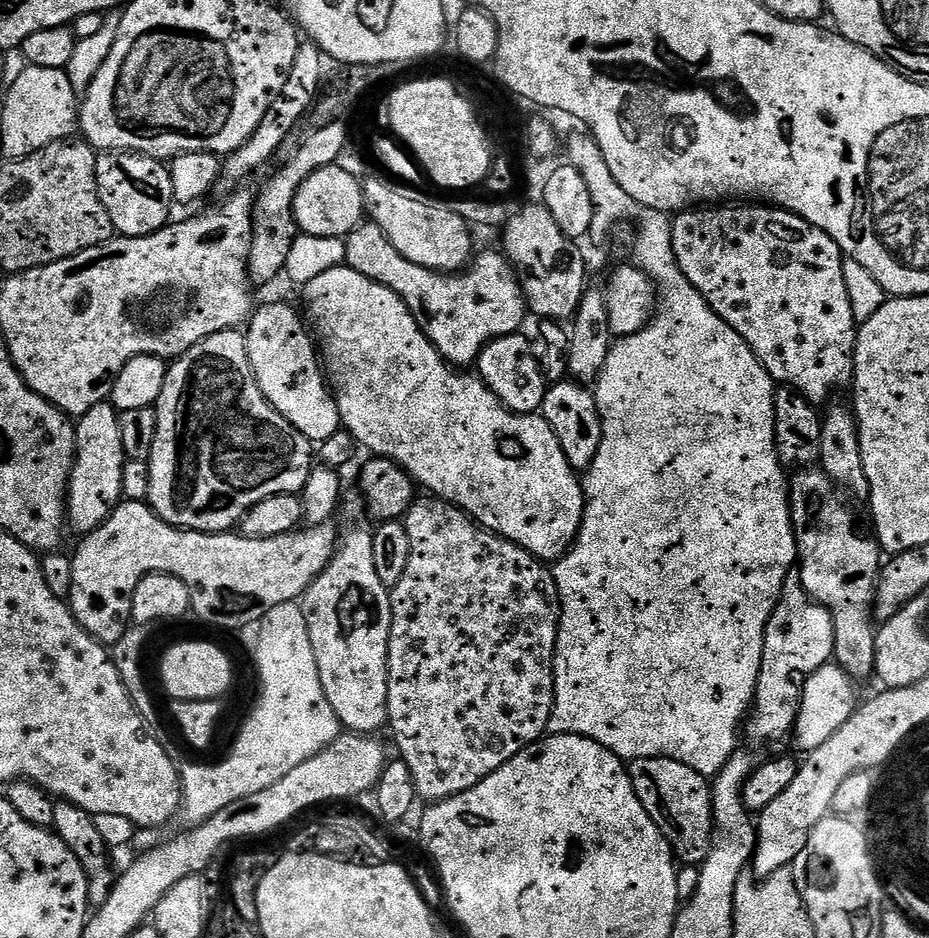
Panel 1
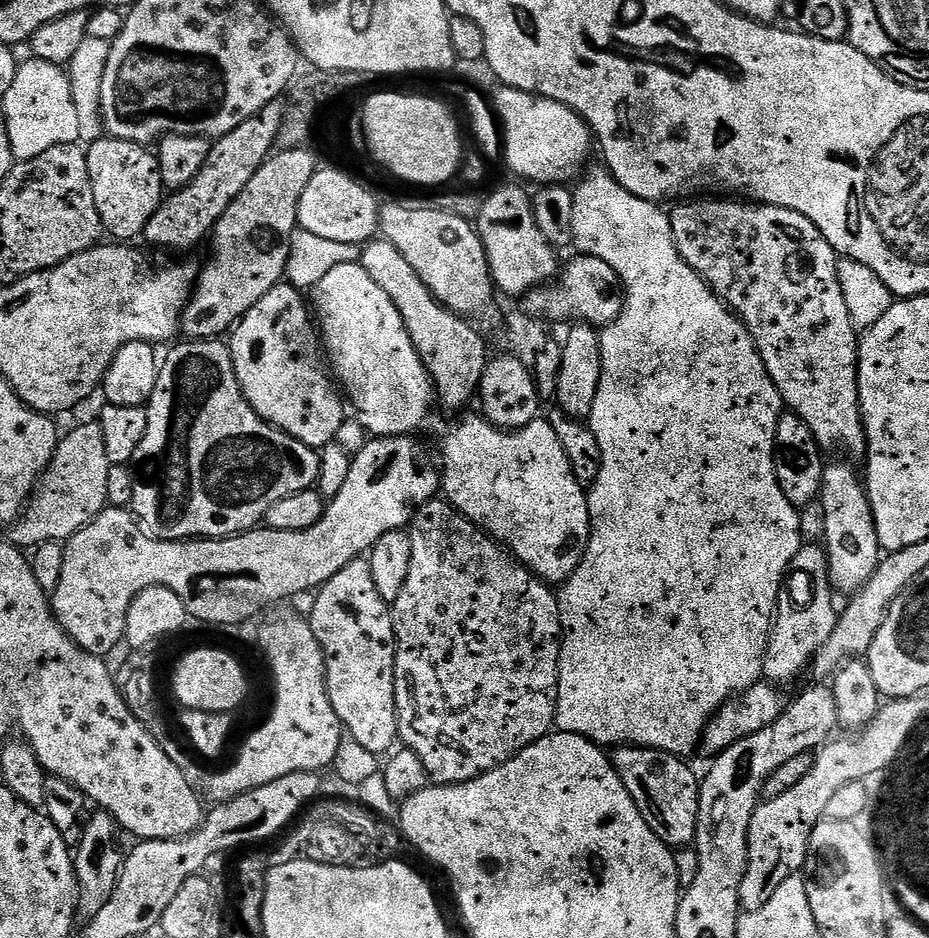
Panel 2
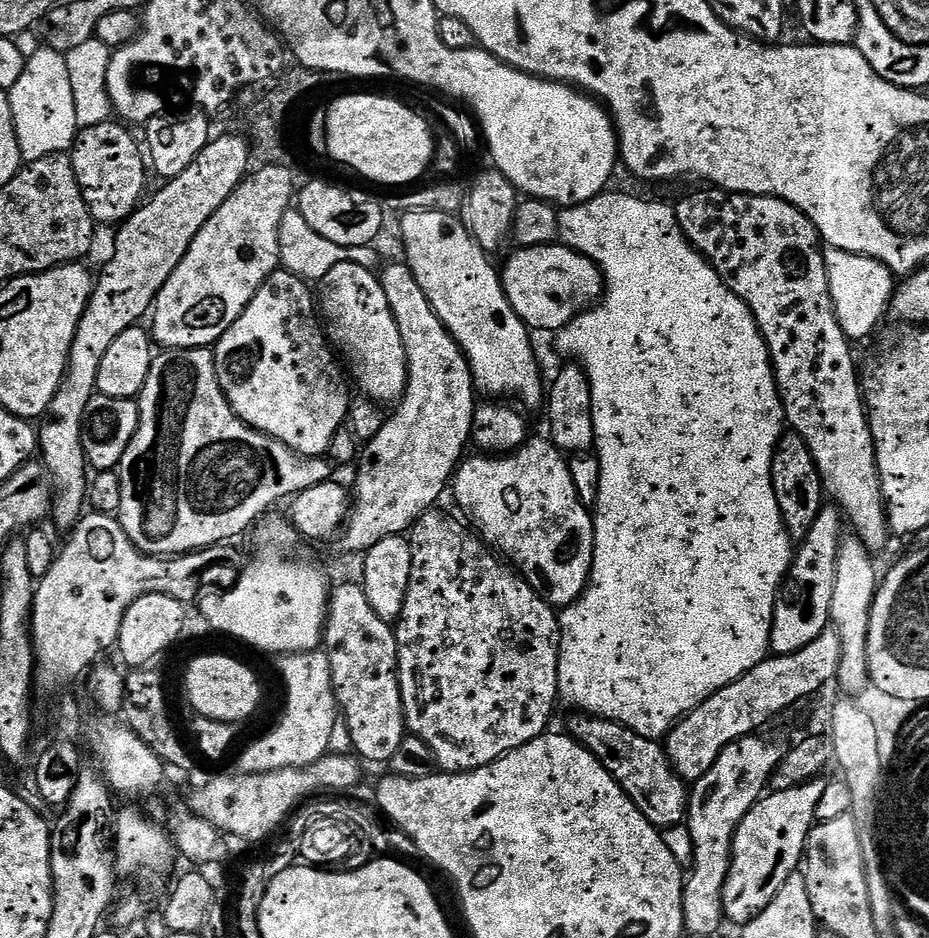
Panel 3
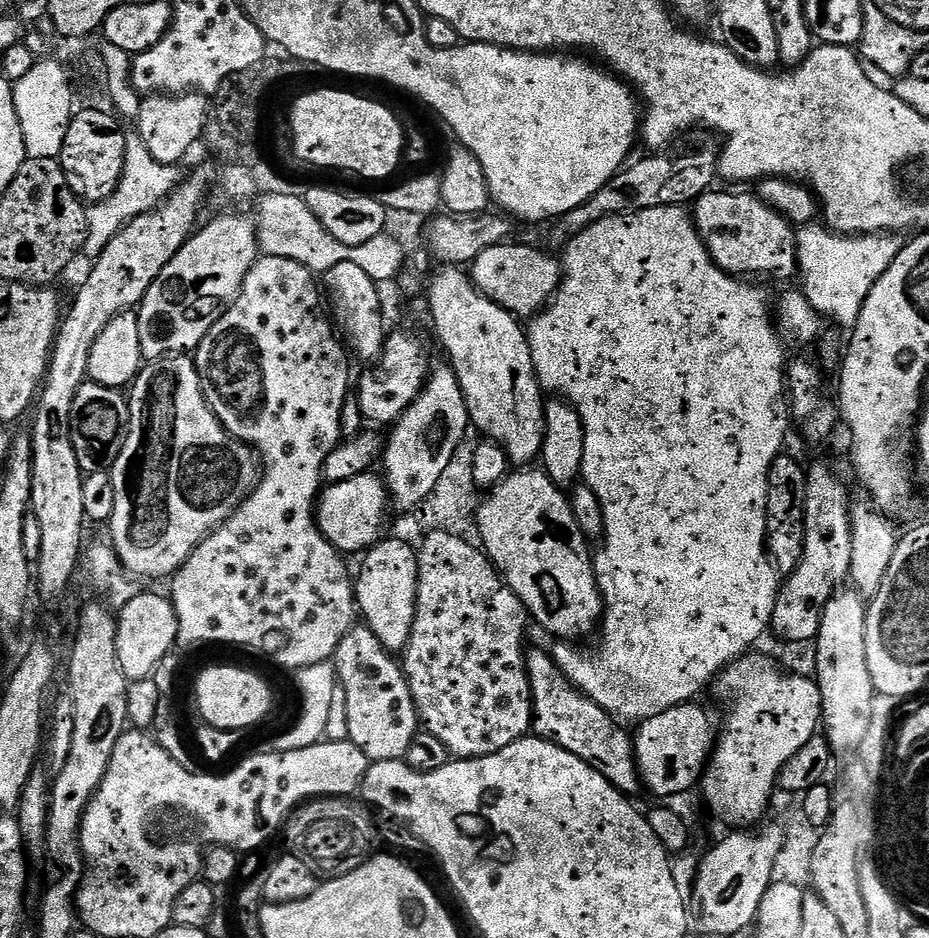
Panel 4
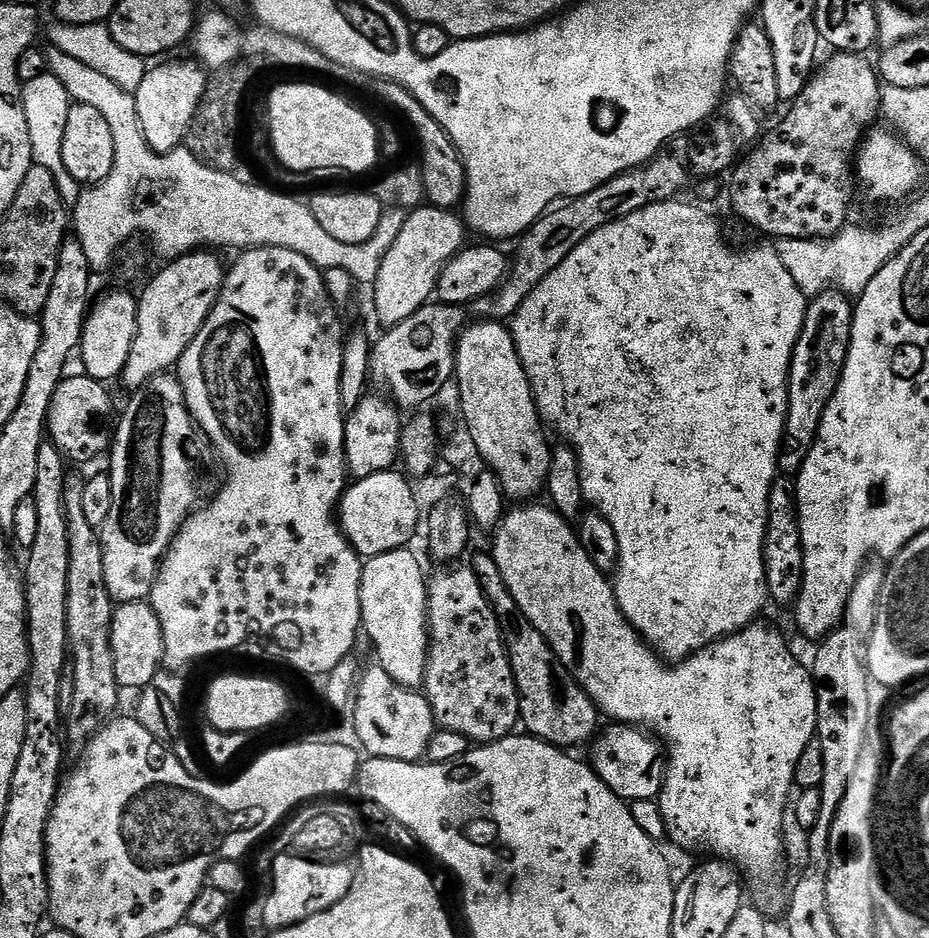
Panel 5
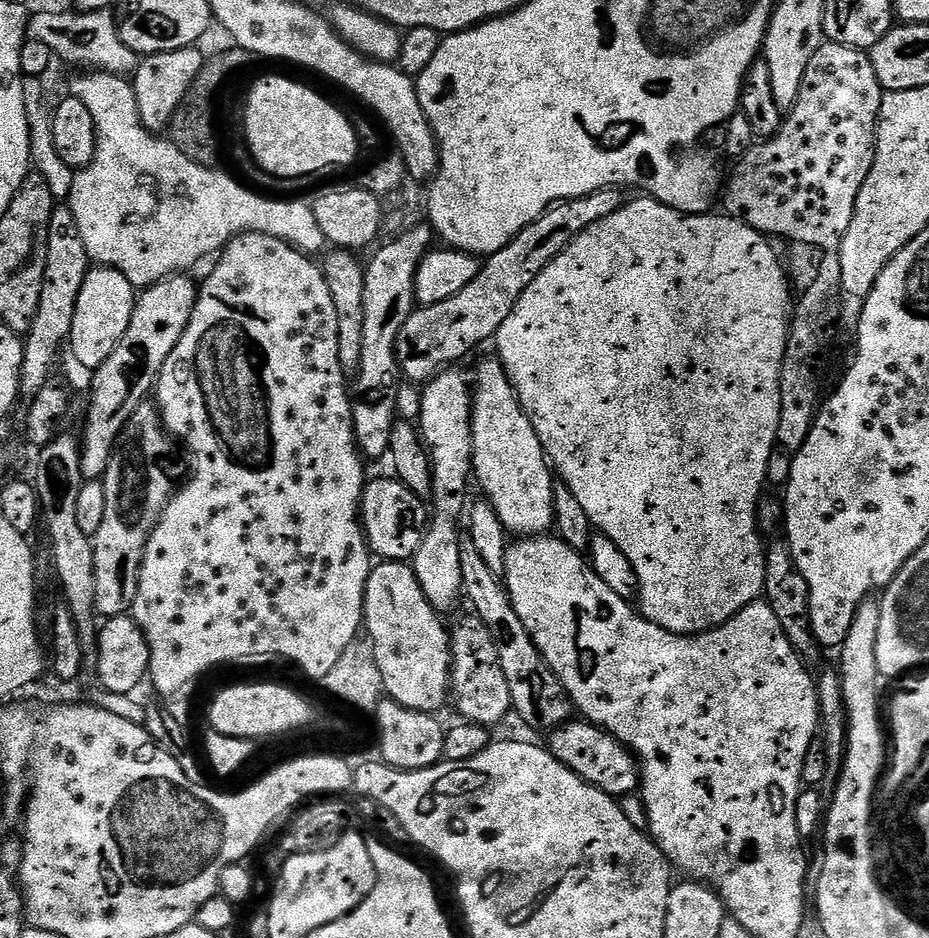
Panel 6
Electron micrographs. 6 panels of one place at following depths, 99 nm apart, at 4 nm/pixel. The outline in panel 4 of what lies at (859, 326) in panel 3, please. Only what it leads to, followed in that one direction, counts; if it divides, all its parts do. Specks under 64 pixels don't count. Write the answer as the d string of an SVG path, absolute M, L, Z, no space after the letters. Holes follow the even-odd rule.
M816 222L803 225L796 234L796 262L798 281L804 287L805 297L800 292L785 294L784 305L780 308L785 326L792 332L812 336L816 332L812 319L816 312L821 312L822 315L837 320L836 324L841 329L855 328L866 298L870 290L874 290L874 282L878 282L878 278L890 270L901 247L901 237L896 234L842 236Z

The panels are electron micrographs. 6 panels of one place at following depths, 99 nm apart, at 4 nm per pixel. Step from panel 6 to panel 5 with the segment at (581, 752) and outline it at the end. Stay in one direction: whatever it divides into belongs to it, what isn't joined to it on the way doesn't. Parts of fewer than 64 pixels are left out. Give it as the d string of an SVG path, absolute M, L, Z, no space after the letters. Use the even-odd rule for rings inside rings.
M612 722L607 726L608 729L605 727L591 741L590 766L598 774L600 781L610 786L610 790L618 799L625 802L656 800L664 785L666 767L666 752L661 741L631 724Z

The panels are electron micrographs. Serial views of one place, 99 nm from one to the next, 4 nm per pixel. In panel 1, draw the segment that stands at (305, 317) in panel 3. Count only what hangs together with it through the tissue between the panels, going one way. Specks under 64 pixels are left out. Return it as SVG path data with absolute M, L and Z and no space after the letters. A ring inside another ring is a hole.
M288 304L257 307L246 324L248 357L268 404L308 440L323 442L330 434L341 431L342 425L313 333L305 321L304 324Z

